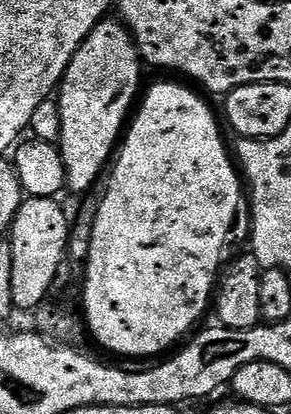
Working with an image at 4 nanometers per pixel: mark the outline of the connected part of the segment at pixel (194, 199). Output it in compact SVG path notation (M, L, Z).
M154 84L148 88L137 105L136 115L125 129L124 139L116 152L116 159L109 169L110 185L107 186L106 193L98 204L98 213L94 216L94 229L90 232L90 253L86 256L86 285L82 288L81 311L84 313L85 327L88 332L90 328L100 347L107 348L118 356L154 356L165 348L173 349L175 347L173 344L205 314L206 307L209 304L211 307L212 297L216 292L216 281L223 267L222 255L226 252L226 239L234 228L238 207L241 204L243 207L244 204L244 184L231 153L230 156L226 153L226 144L222 141L222 132L218 129L218 120L214 117L213 110L193 92L195 91L193 87L190 89L182 84Z

